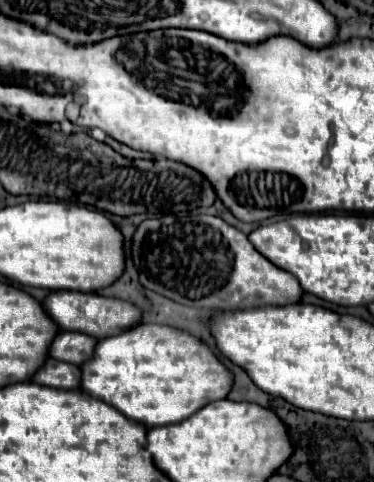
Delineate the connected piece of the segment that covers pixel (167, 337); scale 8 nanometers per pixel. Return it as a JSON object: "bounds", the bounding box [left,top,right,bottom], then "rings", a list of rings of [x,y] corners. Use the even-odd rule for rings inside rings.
{"bounds":[82,324,234,428],"rings":[[[138,324],[118,336],[100,340],[94,358],[82,366],[82,388],[94,398],[114,406],[124,416],[144,422],[148,428],[182,422],[210,402],[222,400],[234,386],[234,374],[220,362],[220,358],[186,330],[164,324]]]}

